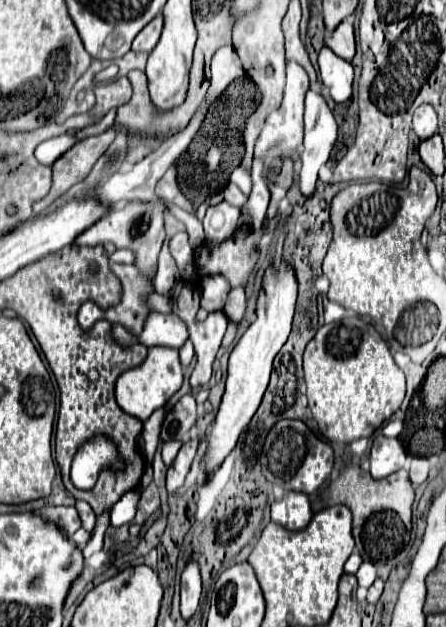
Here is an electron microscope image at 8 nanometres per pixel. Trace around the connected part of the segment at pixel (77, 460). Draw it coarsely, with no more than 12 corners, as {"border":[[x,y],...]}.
{"border":[[106,437],[84,443],[72,461],[76,489],[94,487],[100,469],[122,465]]}

